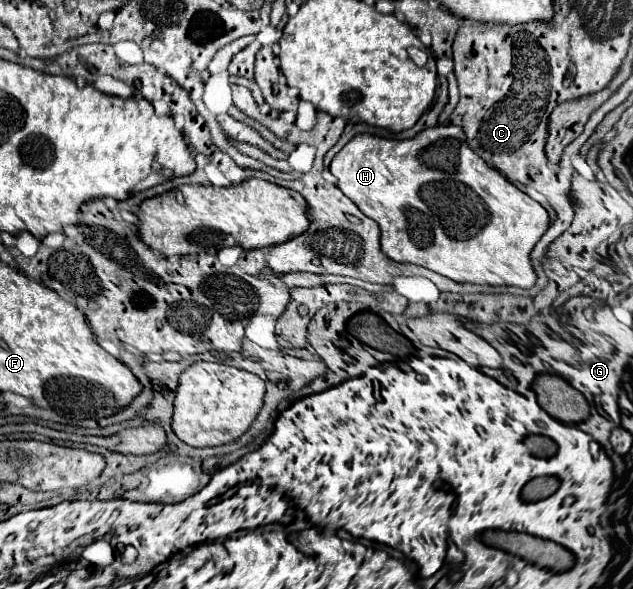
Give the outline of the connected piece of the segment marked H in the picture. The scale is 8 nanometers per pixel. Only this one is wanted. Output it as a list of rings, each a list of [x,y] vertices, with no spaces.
[[[436,125],[404,141],[356,135],[334,155],[330,171],[338,179],[340,191],[378,223],[382,251],[392,261],[416,263],[458,283],[534,287],[536,273],[530,251],[548,229],[548,213],[496,169],[480,161],[466,145],[460,127]]]

